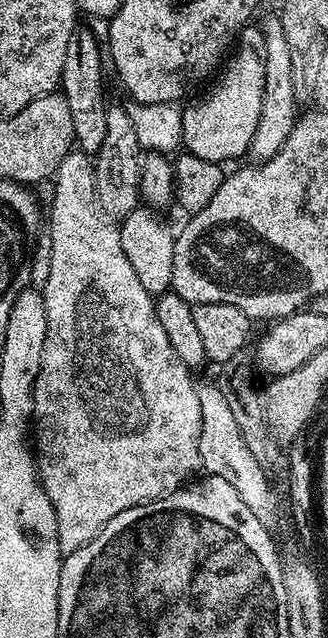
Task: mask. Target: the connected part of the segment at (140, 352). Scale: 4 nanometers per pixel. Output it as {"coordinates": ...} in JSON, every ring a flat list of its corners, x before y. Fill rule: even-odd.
{"coordinates":[[71,149,60,161,60,169,56,169,52,180,54,196,50,199,50,215,48,211,48,234,50,237,50,268,48,281,40,288,44,297,44,309,48,329,44,333,44,353,40,357,40,373,34,386,34,414,32,416,32,447,36,452,38,465,38,481,41,483,48,501,52,501,56,513,56,529,58,544,63,556,71,555,76,549,88,545,116,517,116,513,124,513,135,503,152,503,177,491,191,478,194,470,202,467,200,453,200,433,202,418,200,417,200,397,198,387,192,376,191,368,184,365,180,357,176,357,176,349,172,349,168,336,156,321,156,299,144,285,140,285,132,264,128,261,124,248,120,245,119,224,109,219,98,203,96,193,96,173,94,159,81,149]]}

